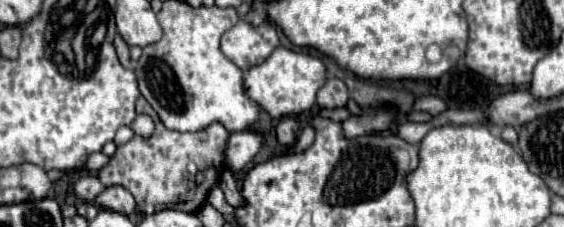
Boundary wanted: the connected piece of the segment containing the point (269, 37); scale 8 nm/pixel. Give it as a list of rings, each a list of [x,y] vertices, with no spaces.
[[[238,20],[222,36],[224,56],[230,58],[242,72],[248,72],[256,64],[262,64],[276,46],[280,46],[280,40],[272,22],[252,26],[244,20]]]

